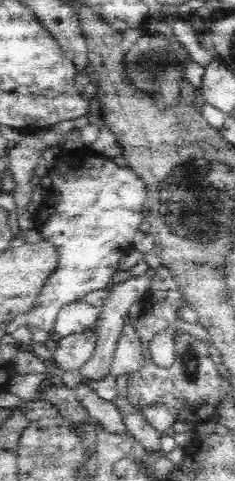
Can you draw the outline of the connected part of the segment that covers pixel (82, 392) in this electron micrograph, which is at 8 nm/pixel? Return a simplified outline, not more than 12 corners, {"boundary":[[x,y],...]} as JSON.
{"boundary":[[84,382],[73,390],[76,399],[110,433],[125,432],[112,401]]}

